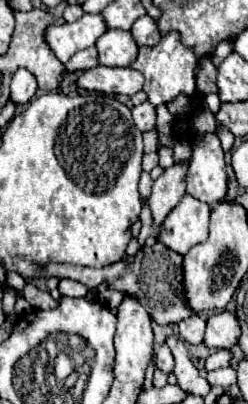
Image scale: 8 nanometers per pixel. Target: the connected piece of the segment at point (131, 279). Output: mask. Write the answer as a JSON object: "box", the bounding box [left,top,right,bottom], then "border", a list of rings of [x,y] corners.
{"box":[46,241,192,325],"border":[[[160,241],[152,247],[148,247],[148,261],[144,257],[142,251],[136,253],[132,263],[126,261],[118,261],[112,263],[108,267],[102,269],[94,269],[94,267],[80,267],[80,265],[60,265],[60,263],[48,263],[46,267],[46,277],[70,277],[76,279],[80,283],[84,283],[88,289],[94,289],[102,283],[106,283],[110,289],[116,289],[124,295],[132,295],[134,299],[138,299],[146,313],[158,323],[158,325],[170,325],[170,323],[178,323],[186,317],[192,315],[192,309],[188,309],[186,297],[184,297],[184,283],[182,283],[182,255],[174,253],[172,249],[168,249],[166,245],[162,245]]]}

